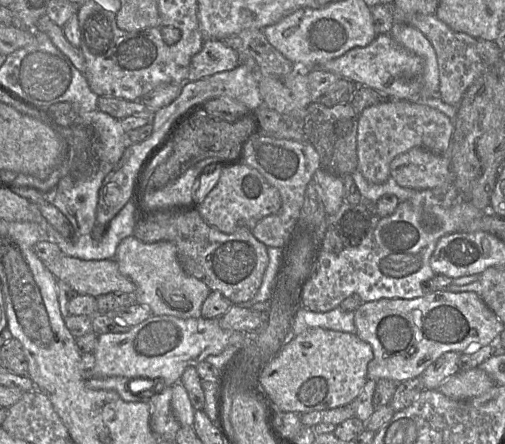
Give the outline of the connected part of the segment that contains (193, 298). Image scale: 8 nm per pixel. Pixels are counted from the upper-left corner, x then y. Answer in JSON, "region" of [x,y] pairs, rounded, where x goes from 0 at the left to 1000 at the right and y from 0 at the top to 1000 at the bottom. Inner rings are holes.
{"region":[[[255,532],[236,547],[226,586],[236,610],[267,640],[267,680],[291,689],[303,709],[339,709],[360,718],[398,714],[400,685],[418,653],[402,633],[366,613],[341,545],[283,547]]]}

